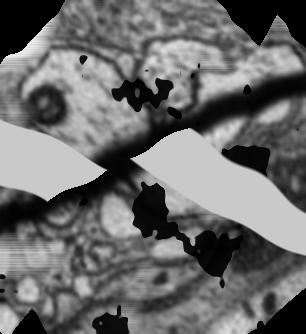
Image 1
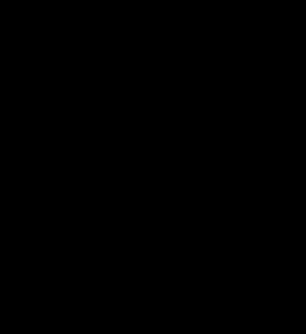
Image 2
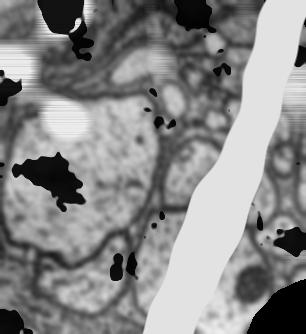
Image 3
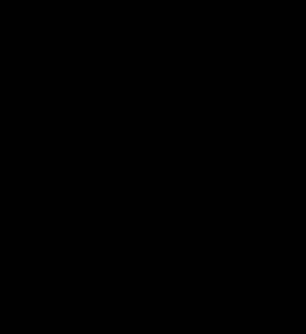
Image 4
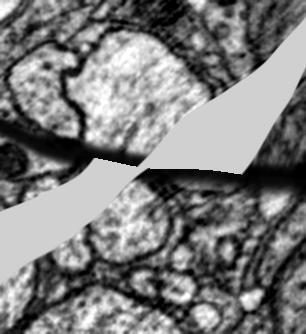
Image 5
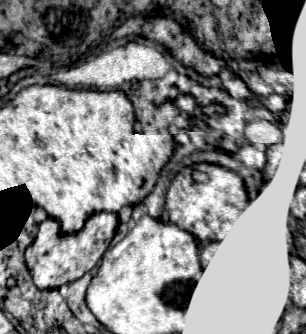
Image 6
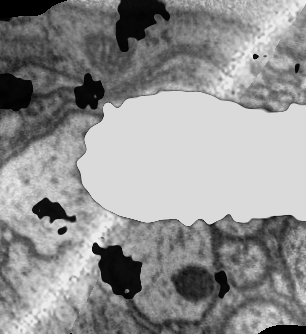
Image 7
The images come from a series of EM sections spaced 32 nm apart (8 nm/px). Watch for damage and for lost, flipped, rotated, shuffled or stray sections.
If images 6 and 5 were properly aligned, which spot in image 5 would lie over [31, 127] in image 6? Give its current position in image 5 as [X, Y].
[165, 103]

